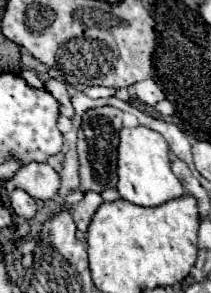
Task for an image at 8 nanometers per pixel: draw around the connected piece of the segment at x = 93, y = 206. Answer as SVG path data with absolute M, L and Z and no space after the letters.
M92 192L92 194L84 194L84 198L78 204L72 206L70 214L72 214L78 230L82 230L82 232L88 230L90 220L92 220L92 216L96 214L96 210L102 202L104 202L104 198L98 192Z

